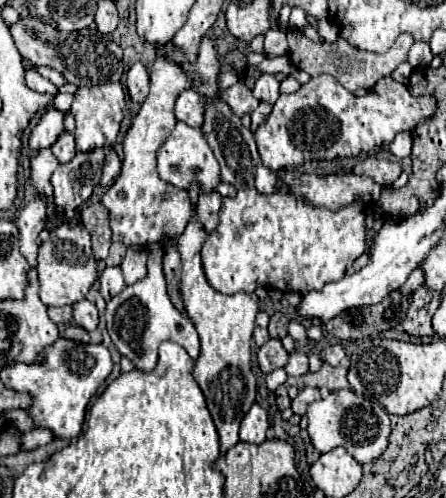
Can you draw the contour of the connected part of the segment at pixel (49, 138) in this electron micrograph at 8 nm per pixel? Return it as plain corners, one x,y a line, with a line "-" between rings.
48,109
42,115
42,119
38,121
38,125
32,129
30,143
28,143
30,149
40,151
40,149
52,147
56,143
56,139
64,133
62,119
64,119
64,113
60,113
58,109

